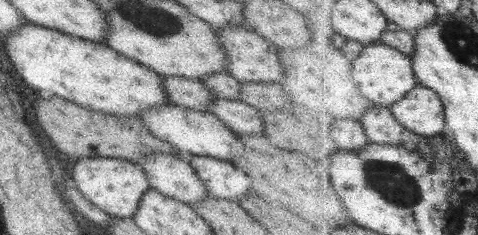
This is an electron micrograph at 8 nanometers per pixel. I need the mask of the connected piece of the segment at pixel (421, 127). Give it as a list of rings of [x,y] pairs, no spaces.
[[[415,86],[391,110],[409,131],[430,137],[446,133],[446,108],[439,94],[429,87]]]

